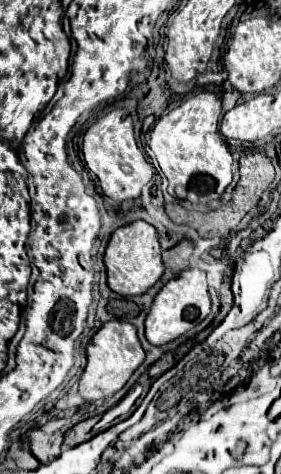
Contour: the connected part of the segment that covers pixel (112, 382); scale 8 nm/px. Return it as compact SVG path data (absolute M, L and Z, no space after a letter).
M122 321L104 323L98 329L98 333L92 337L92 341L88 343L86 355L88 355L88 363L80 377L80 397L88 403L110 397L116 391L120 391L124 383L130 379L130 375L144 361L144 349L138 341L136 327L130 323L122 323Z

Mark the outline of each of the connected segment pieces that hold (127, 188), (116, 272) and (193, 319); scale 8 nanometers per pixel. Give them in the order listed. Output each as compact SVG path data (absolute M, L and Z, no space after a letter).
M112 109L84 133L84 159L88 169L100 179L100 189L114 201L126 201L140 197L142 187L154 177L154 167L148 163L134 139L132 117L126 109Z
M132 221L124 227L118 227L112 233L106 253L104 253L104 265L108 271L108 287L114 293L124 295L124 297L146 293L164 273L160 253L162 253L162 249L158 243L158 233L150 223Z
M186 269L172 277L154 297L150 315L146 317L146 339L152 345L166 345L186 331L194 329L210 313L210 295L206 285L206 273L200 269Z

